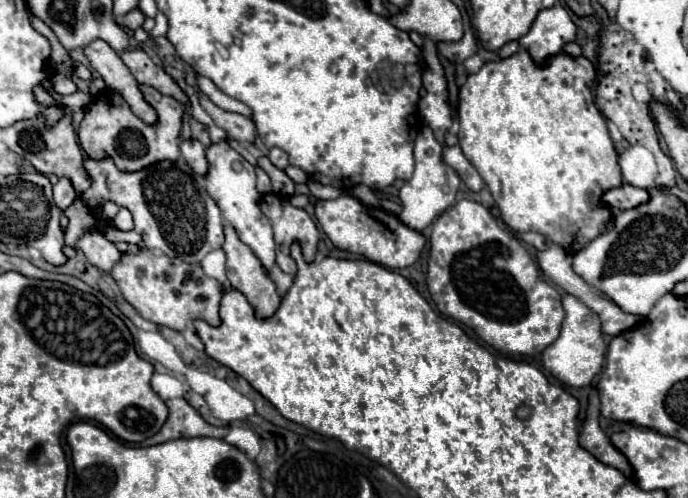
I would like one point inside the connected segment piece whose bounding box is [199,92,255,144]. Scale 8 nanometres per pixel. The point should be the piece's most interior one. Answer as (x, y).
(238, 127)

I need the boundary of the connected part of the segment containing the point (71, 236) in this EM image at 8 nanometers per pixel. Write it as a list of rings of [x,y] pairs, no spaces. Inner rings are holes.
[[[77,198],[77,200],[65,210],[65,214],[67,214],[67,218],[69,218],[69,228],[67,228],[67,232],[65,232],[65,242],[67,242],[67,246],[71,246],[71,248],[77,246],[77,240],[81,238],[81,234],[99,230],[97,218],[89,212],[89,208],[85,208],[85,204],[81,202],[81,198]]]

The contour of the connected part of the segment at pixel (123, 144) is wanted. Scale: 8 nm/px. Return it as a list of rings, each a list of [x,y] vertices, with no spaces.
[[[141,86],[141,92],[143,92],[145,100],[159,114],[159,120],[153,126],[143,124],[131,112],[129,104],[113,90],[105,90],[93,98],[93,102],[85,110],[85,118],[79,128],[79,144],[89,158],[93,158],[93,160],[111,158],[119,170],[137,172],[137,170],[145,170],[145,166],[153,166],[153,162],[161,162],[161,160],[175,162],[181,156],[179,132],[183,126],[181,122],[183,122],[185,106],[169,96],[159,94],[151,86]]]

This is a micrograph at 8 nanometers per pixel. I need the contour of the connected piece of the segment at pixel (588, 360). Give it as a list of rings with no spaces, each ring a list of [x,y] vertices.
[[[563,296],[563,308],[565,308],[565,320],[561,326],[559,338],[545,348],[543,352],[543,366],[549,370],[561,384],[573,386],[573,388],[585,388],[589,386],[595,376],[603,368],[607,344],[604,342],[601,330],[601,322],[593,310],[589,310],[581,300],[575,296]]]

